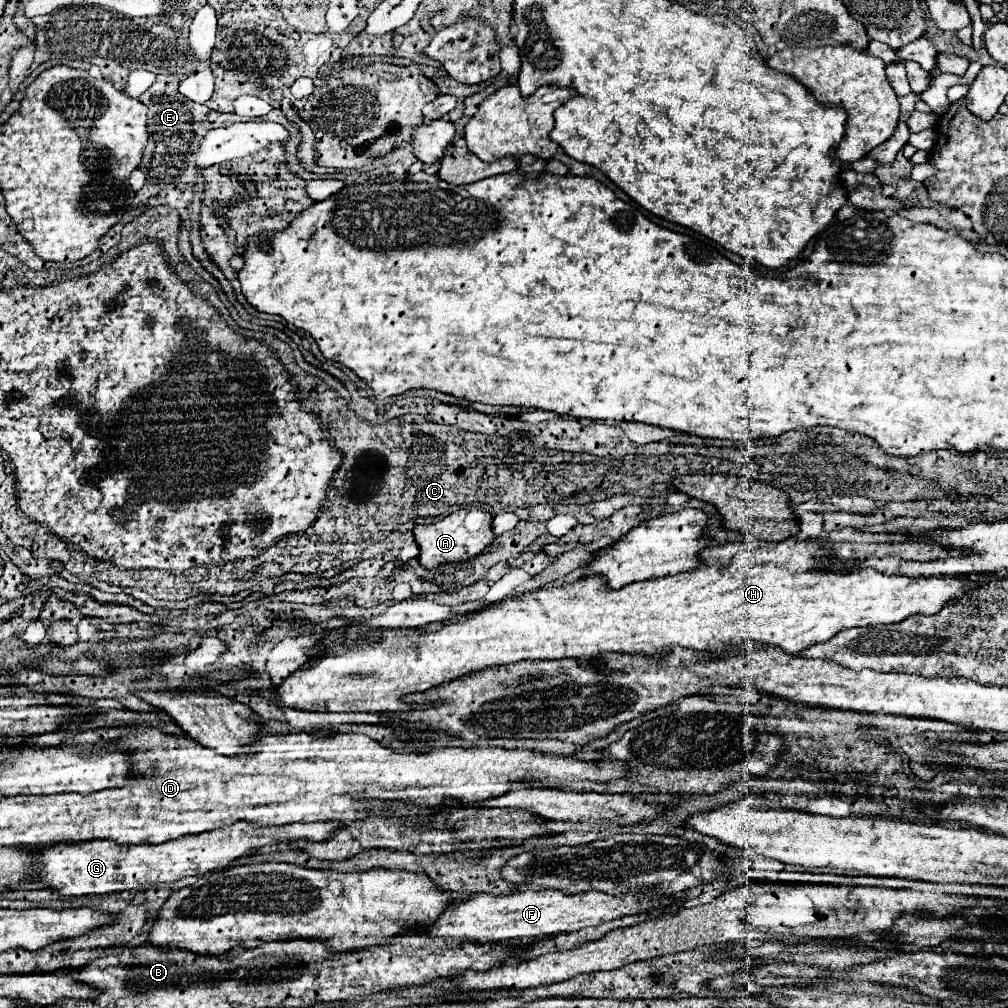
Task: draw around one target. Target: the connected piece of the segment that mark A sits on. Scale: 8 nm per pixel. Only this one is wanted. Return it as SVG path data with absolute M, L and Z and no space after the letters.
M467 506L467 508L461 508L453 514L449 514L447 518L441 518L435 524L415 526L413 534L421 548L419 564L427 570L437 570L445 564L459 564L459 562L479 556L495 540L495 534L491 530L491 520L493 520L493 516L487 510L483 510L481 506Z

